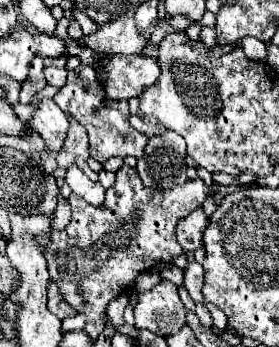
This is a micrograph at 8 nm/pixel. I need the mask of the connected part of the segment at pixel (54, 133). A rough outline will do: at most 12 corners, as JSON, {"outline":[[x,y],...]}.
{"outline":[[44,98],[30,122],[44,142],[42,164],[56,170],[56,154],[68,120],[58,104]]}

